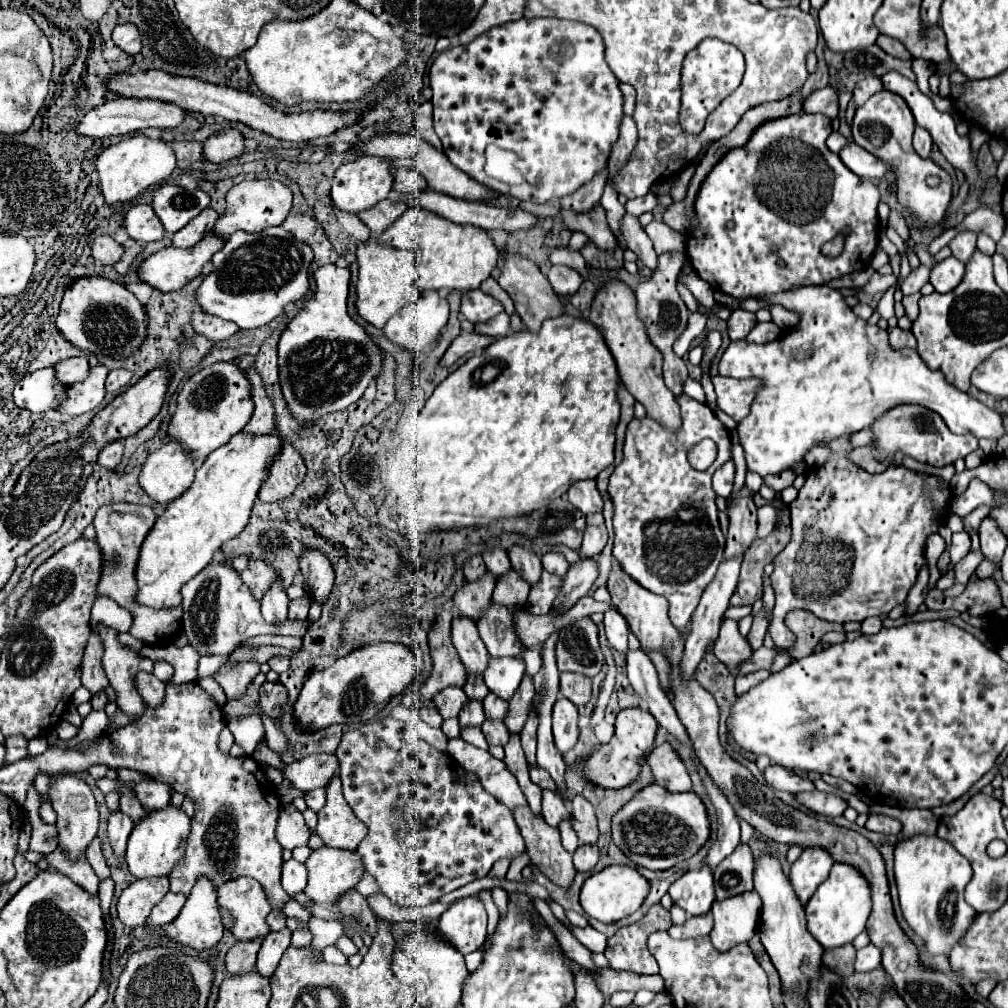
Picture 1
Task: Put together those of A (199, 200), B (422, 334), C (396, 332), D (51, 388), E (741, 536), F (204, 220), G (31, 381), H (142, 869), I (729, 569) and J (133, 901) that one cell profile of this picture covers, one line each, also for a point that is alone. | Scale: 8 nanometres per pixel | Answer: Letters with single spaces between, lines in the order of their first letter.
A
B C
D G
E
F
H
I
J

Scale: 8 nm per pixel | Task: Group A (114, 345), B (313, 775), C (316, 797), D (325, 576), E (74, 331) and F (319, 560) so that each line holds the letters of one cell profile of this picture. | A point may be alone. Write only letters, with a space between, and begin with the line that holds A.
A E
B
C
D F

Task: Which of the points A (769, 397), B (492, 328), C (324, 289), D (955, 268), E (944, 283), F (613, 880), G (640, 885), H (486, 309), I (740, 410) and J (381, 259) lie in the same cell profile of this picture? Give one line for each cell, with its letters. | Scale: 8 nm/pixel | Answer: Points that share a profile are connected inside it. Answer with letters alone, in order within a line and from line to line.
A
B
C
D E
F G
H
I
J

